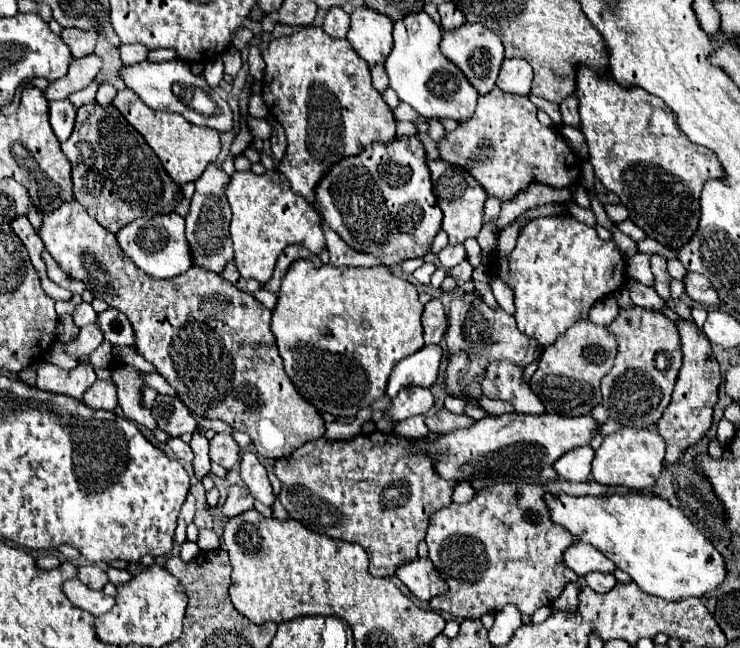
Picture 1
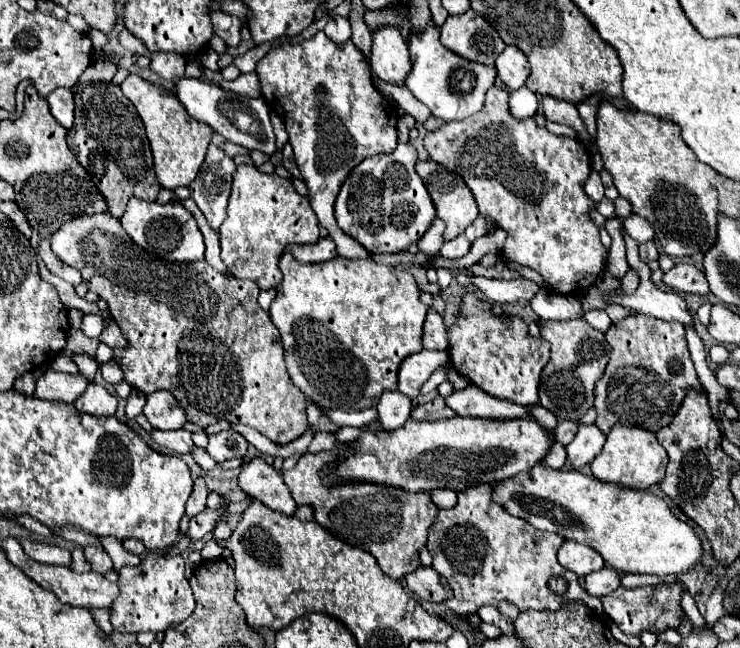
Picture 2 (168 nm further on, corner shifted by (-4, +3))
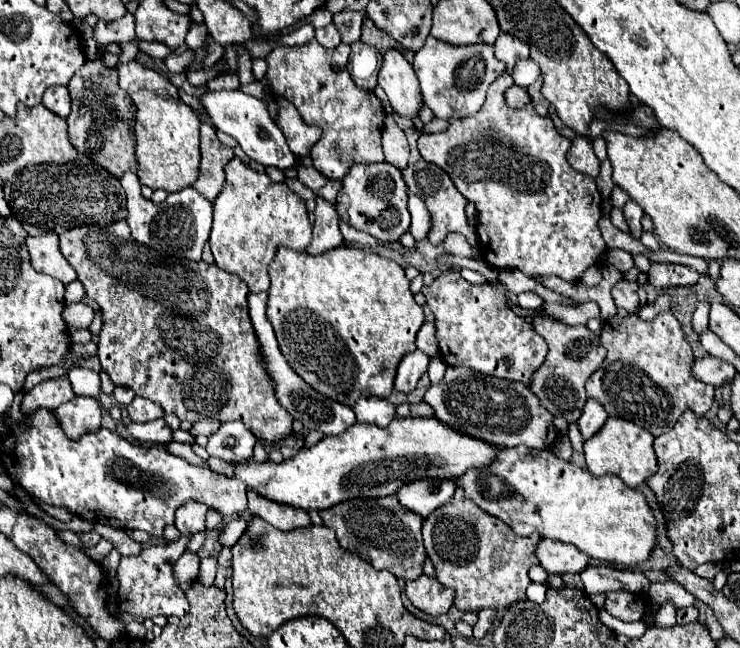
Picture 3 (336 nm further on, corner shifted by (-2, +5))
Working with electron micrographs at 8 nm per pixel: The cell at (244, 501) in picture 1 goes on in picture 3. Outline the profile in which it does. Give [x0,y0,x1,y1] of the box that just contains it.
[117,535,189,617]

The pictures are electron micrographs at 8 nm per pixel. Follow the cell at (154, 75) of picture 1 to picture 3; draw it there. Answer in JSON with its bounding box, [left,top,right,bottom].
[201,89,295,171]

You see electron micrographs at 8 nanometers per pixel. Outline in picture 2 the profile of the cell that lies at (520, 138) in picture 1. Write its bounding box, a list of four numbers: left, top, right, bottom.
[425,85,609,297]

